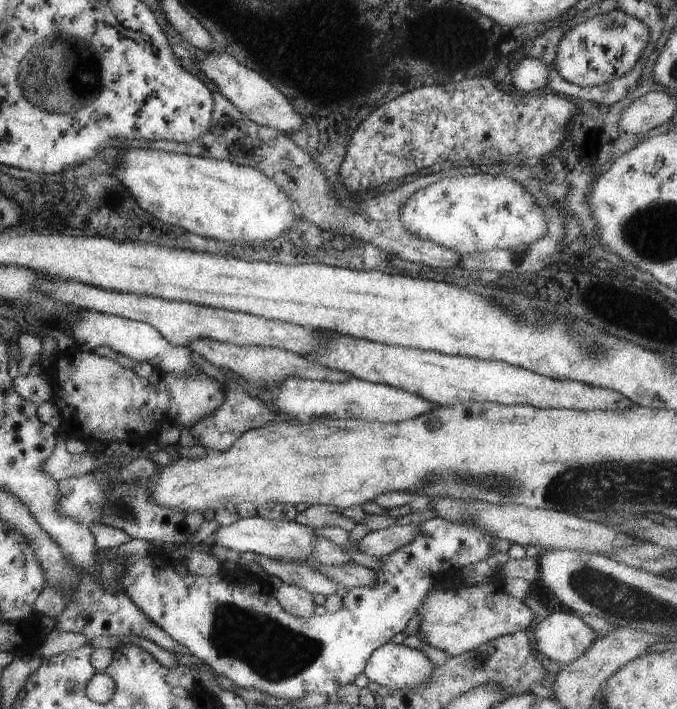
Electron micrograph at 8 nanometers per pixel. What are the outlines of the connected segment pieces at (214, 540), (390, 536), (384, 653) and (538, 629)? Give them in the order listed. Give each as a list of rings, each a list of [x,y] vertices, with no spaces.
[[[258,515],[252,518],[238,518],[228,526],[219,526],[213,534],[210,535],[208,543],[221,546],[225,549],[244,553],[254,552],[259,557],[276,559],[279,561],[303,560],[310,557],[311,548],[317,542],[317,536],[313,534],[313,529],[307,526],[301,526],[294,521],[281,520],[263,520]]]
[[[407,524],[406,526],[387,526],[378,530],[369,531],[361,540],[357,541],[358,551],[360,554],[369,557],[374,556],[380,558],[405,546],[405,542],[413,540],[417,532],[415,524]]]
[[[392,639],[371,652],[363,668],[363,674],[369,682],[391,690],[400,690],[419,686],[421,682],[425,683],[431,676],[431,670],[434,670],[432,663],[419,650],[407,648],[399,640]]]
[[[569,611],[545,616],[534,628],[533,638],[537,651],[561,666],[587,652],[596,639],[595,630]]]

